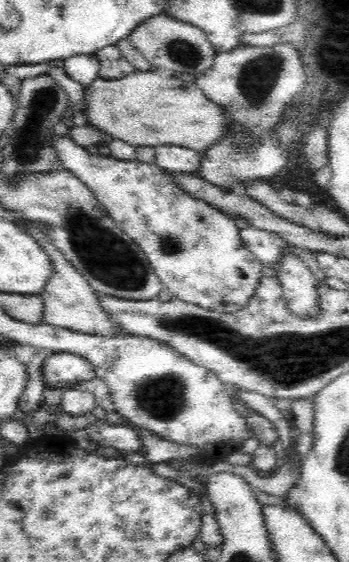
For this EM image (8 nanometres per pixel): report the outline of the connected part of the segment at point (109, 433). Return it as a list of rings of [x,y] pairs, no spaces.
[[[97,420],[86,428],[88,436],[100,446],[112,446],[124,453],[142,452],[138,432],[126,425],[112,426],[105,420]]]

